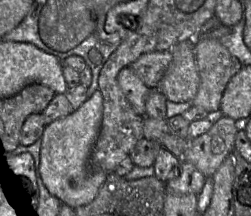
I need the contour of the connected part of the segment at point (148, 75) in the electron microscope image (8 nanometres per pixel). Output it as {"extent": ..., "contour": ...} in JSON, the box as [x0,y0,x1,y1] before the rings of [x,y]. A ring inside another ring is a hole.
{"extent":[129,50,171,88],"contour":[[[170,50],[155,51],[141,55],[129,66],[148,88],[157,88],[171,60]]]}

